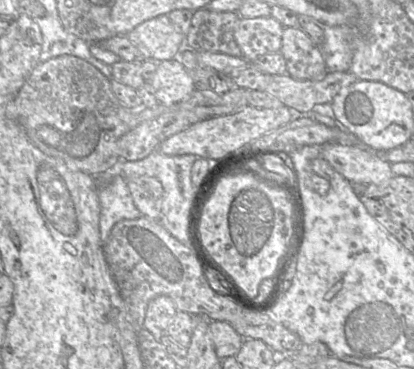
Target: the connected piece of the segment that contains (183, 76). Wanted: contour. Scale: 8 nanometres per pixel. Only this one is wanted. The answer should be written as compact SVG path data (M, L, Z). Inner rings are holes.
M177 57L157 63L151 85L158 102L165 106L177 104L195 91L191 76Z

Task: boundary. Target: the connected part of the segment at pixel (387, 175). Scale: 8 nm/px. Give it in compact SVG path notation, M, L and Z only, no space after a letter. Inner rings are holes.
M326 143L321 157L350 183L380 184L394 176L391 163L358 146Z

